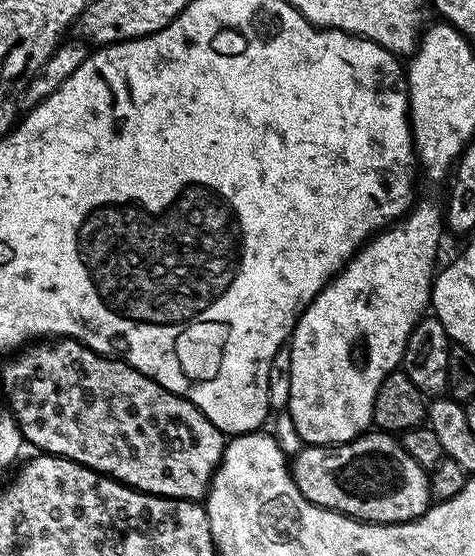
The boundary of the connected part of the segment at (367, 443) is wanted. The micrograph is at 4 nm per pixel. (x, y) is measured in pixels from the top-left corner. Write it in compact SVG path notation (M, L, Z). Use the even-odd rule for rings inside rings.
M377 428L333 448L303 445L302 450L293 455L292 473L296 488L300 488L300 492L309 502L326 510L334 510L338 514L346 514L350 518L358 519L359 522L411 522L432 505L427 467L416 464L416 460L412 460L412 456L404 452L401 441L393 433L383 432Z

